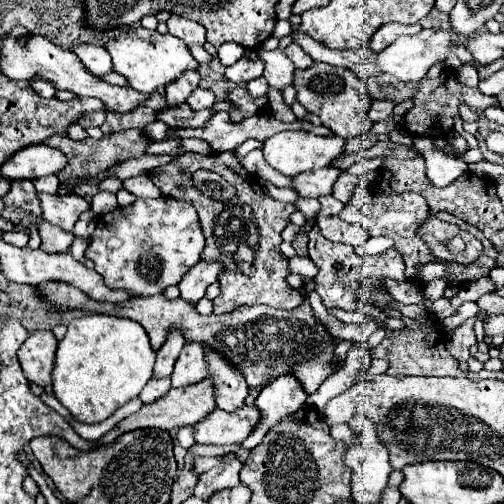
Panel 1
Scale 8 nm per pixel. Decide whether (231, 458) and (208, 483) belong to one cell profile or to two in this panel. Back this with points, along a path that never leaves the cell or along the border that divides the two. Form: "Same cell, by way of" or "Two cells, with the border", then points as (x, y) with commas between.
Same cell, by way of (222, 479)

